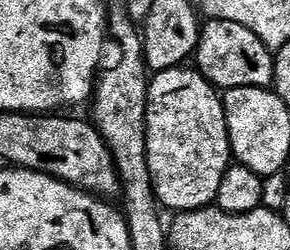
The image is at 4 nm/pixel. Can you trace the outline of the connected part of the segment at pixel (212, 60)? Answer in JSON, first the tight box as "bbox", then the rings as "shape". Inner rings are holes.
{"bbox":[195,19,274,90],"shape":[[[206,19],[201,24],[201,37],[197,40],[195,53],[196,71],[200,72],[214,88],[228,90],[230,88],[269,88],[273,82],[274,53],[247,26],[239,26],[239,22]]]}

